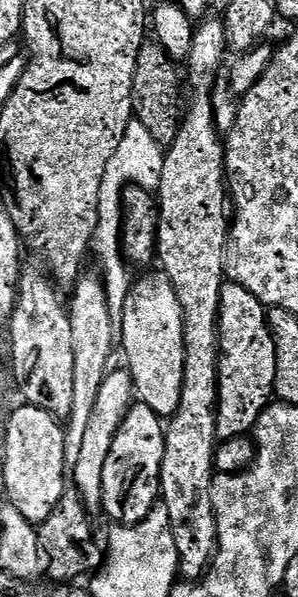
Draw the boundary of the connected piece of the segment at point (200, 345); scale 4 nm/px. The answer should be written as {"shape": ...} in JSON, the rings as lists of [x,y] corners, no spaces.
{"shape":[[[214,16],[197,23],[192,40],[192,52],[188,59],[190,86],[188,82],[188,105],[184,110],[182,125],[176,140],[165,151],[164,172],[156,191],[158,204],[157,261],[172,280],[176,296],[180,296],[180,308],[184,320],[184,380],[180,392],[180,404],[165,423],[164,454],[160,502],[170,517],[170,531],[176,540],[178,573],[183,579],[197,580],[210,569],[218,549],[218,525],[212,508],[210,483],[216,477],[214,455],[218,437],[218,305],[224,285],[226,269],[226,239],[228,237],[228,183],[226,181],[226,147],[223,135],[218,135],[214,123],[214,102],[210,93],[222,66],[222,57],[228,54],[225,24]]]}

